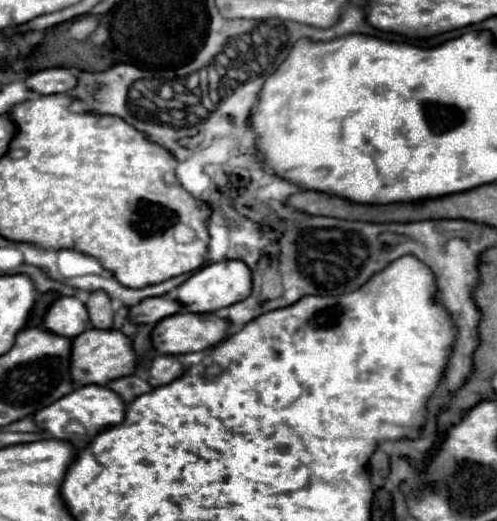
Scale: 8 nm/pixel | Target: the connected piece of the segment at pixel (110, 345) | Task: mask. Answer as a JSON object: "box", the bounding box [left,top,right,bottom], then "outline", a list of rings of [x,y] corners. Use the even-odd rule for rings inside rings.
{"box":[70,328,136,386],"outline":[[[90,328],[76,336],[72,340],[72,352],[70,352],[70,378],[76,386],[88,386],[88,384],[108,384],[110,380],[134,374],[136,368],[136,356],[132,352],[130,340],[118,332],[118,330],[96,330]]]}

